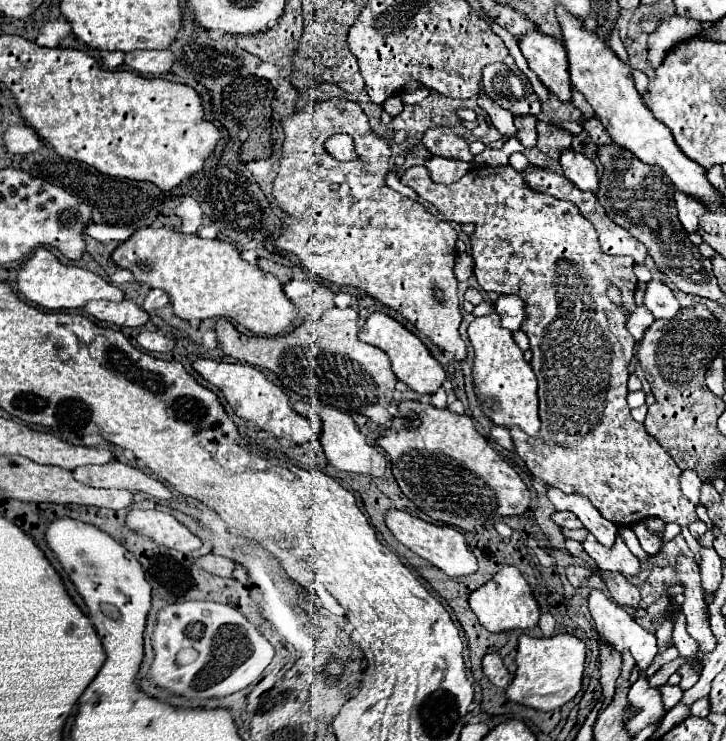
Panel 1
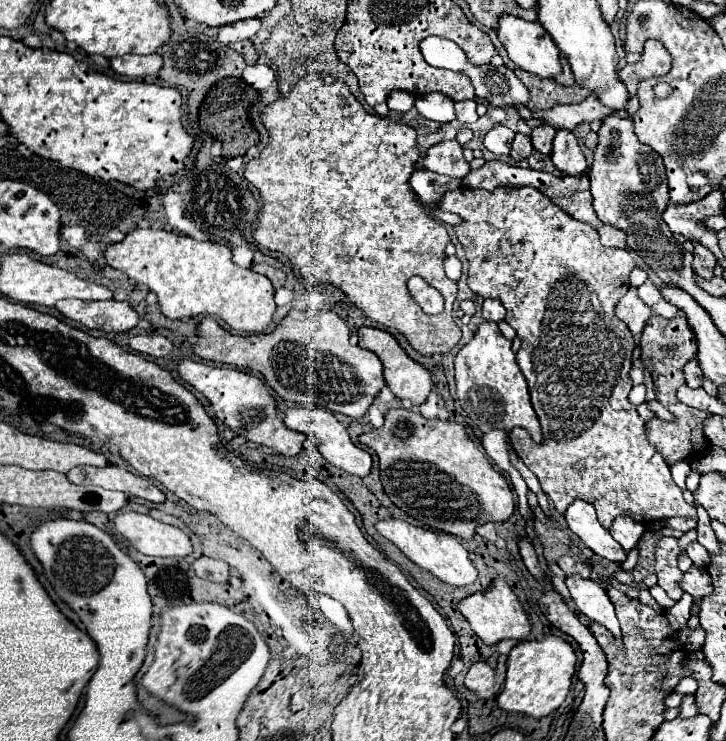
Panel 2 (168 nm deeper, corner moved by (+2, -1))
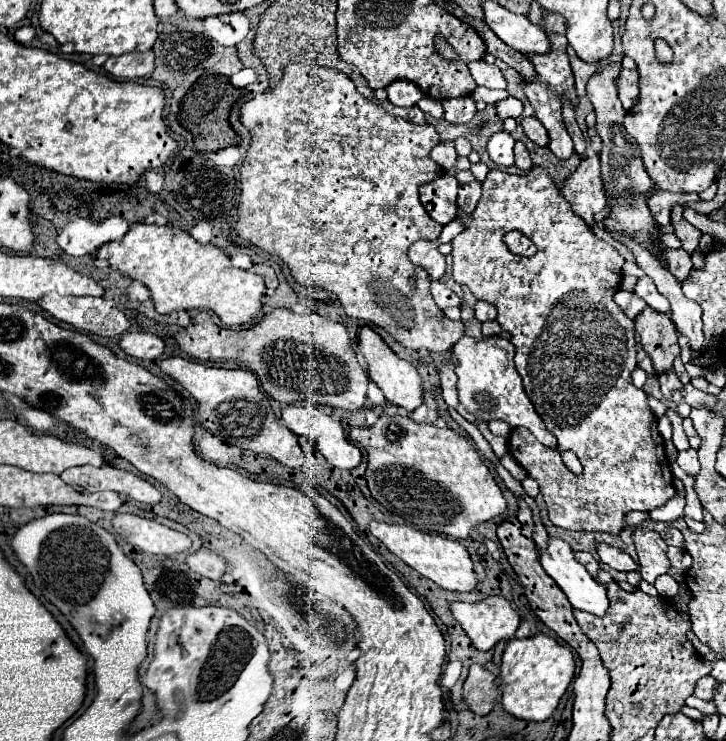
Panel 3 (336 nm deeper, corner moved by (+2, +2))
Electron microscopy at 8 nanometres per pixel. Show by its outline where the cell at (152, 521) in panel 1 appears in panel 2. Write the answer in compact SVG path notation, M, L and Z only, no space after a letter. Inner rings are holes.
M123 512L115 518L115 528L139 552L149 556L189 556L193 552L189 536L175 526L163 524L149 514Z

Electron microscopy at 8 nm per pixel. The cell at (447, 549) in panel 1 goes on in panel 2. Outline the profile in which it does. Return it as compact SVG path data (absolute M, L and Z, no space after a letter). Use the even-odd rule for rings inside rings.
M397 518L379 520L375 524L375 528L379 530L381 536L391 540L411 562L415 562L423 570L429 570L439 580L443 580L447 584L453 584L453 586L465 586L465 584L471 584L471 582L477 580L477 568L469 560L469 554L467 554L465 546L455 536L451 536L447 532L423 528L423 526L413 526L405 520L397 520Z

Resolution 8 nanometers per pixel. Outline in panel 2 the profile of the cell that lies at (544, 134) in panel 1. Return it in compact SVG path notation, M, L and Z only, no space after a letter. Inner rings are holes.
M545 124L545 126L535 126L533 132L531 132L531 142L533 142L533 148L543 152L543 154L551 154L551 144L553 144L553 138L555 138L555 132L557 128Z

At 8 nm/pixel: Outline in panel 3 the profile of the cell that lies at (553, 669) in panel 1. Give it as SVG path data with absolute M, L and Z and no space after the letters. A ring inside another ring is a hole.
M547 635L527 639L511 639L503 651L501 661L501 703L507 713L525 721L547 721L559 705L575 675L575 659L567 647Z

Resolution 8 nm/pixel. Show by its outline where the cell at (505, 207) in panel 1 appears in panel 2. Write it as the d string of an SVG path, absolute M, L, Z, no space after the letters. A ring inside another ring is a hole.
M461 186L457 190L445 192L439 198L439 202L435 204L435 208L443 210L443 212L459 214L465 220L461 226L455 228L455 232L457 232L457 238L463 244L465 256L469 260L469 288L473 292L477 292L479 296L483 296L483 298L499 298L503 302L503 306L507 308L505 322L517 332L517 338L521 340L521 350L517 352L517 364L519 364L523 376L527 378L529 392L531 392L531 402L533 402L533 408L535 408L537 418L539 418L541 428L543 428L543 442L539 444L539 456L543 456L543 460L527 460L527 468L537 476L543 492L551 498L557 512L563 514L565 508L575 498L581 498L581 500L587 500L595 506L597 518L605 528L609 528L611 522L617 516L629 516L629 518L633 518L635 522L641 522L641 524L659 522L659 520L665 520L665 518L671 518L671 516L683 516L683 518L697 520L695 506L685 502L681 488L671 478L671 470L669 470L667 462L647 442L647 438L645 438L645 420L637 414L635 406L629 404L629 400L627 400L627 394L633 386L631 378L629 378L629 370L631 370L631 352L635 348L635 340L633 340L633 334L627 330L627 326L621 320L617 320L615 304L627 294L627 290L629 290L629 272L637 266L631 252L601 246L599 234L595 232L595 228L567 216L567 212L563 212L557 204L547 200L547 196L543 196L535 188L513 190L509 186L501 186L501 188L495 188L493 192L489 192L489 190L481 190L481 188L463 188Z

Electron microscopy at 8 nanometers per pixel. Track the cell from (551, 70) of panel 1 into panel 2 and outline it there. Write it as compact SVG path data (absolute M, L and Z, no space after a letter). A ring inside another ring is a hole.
M503 14L499 18L499 28L497 28L499 40L505 46L509 58L523 68L525 72L537 76L537 78L549 78L555 80L555 76L561 74L561 62L559 62L559 50L553 42L553 38L549 36L549 32L539 24L539 22L527 22L523 18L517 16L509 16Z

